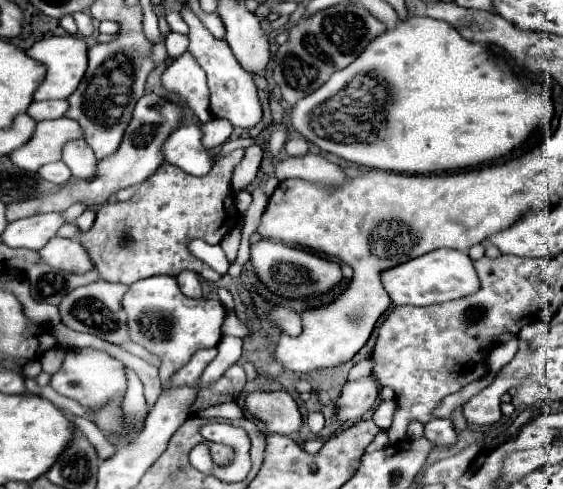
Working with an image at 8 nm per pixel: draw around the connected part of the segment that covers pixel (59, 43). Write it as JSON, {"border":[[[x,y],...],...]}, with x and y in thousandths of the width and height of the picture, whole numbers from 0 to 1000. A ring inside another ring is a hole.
{"border":[[[108,72],[108,76],[80,76],[66,88],[59,88],[55,100],[48,100],[48,112],[83,133],[83,157],[73,170],[73,178],[62,186],[62,207],[76,202],[119,202],[147,162],[155,145],[155,84],[147,76],[130,72]]]}

